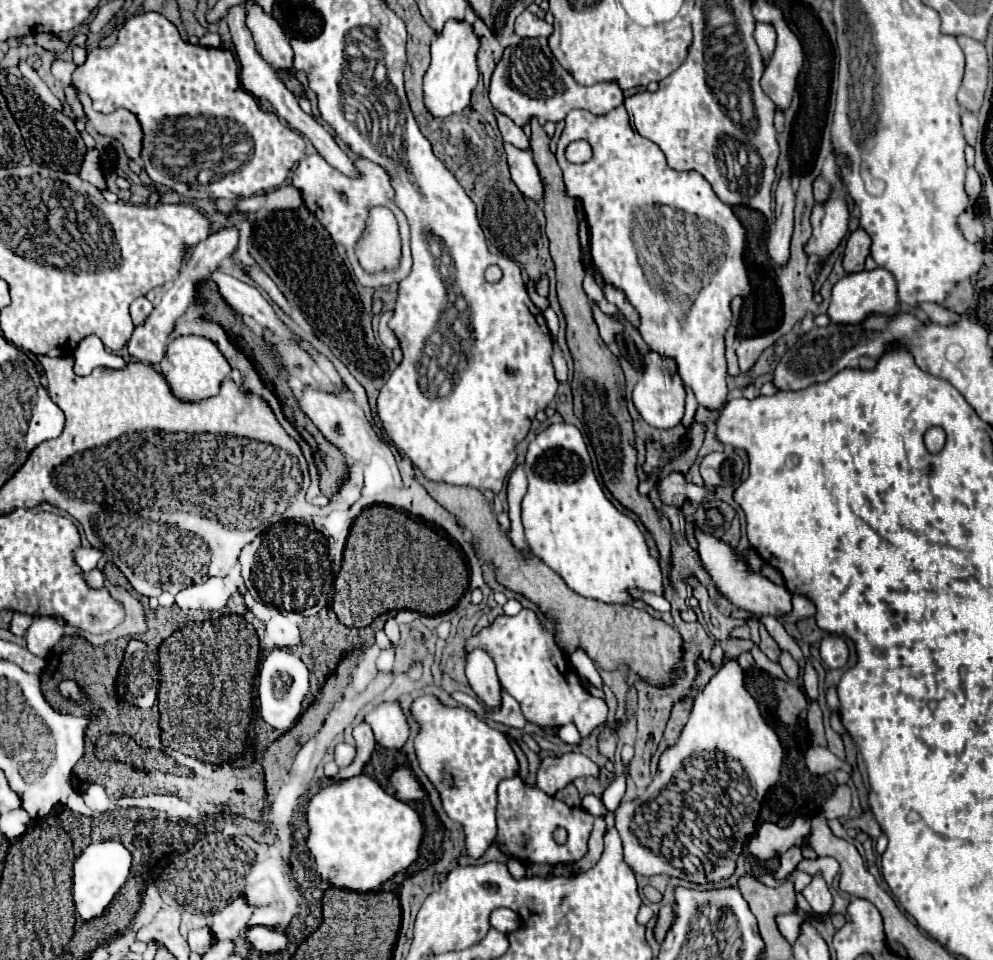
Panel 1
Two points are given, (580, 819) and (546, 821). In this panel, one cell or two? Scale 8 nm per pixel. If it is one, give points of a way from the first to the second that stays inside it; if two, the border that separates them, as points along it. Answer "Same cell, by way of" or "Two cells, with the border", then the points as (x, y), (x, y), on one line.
Same cell, by way of (563, 820)

